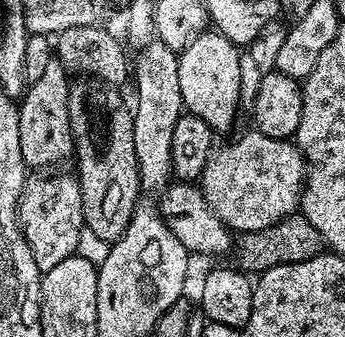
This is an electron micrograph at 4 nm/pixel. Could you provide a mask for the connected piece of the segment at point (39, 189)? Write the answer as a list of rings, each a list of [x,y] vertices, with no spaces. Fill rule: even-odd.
[[[68,174],[57,178],[29,177],[20,193],[20,228],[41,272],[54,268],[54,264],[62,264],[62,260],[76,253],[79,232],[85,227],[80,180]]]

